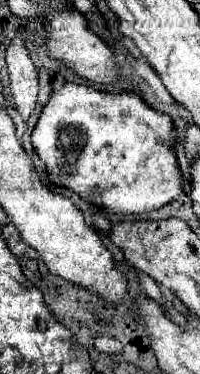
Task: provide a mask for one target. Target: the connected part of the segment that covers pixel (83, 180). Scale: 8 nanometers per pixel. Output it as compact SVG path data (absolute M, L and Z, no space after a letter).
M66 82L42 108L40 120L32 132L32 144L38 156L44 160L50 180L56 186L66 186L88 198L94 206L106 208L110 212L144 214L170 204L184 192L184 178L174 152L174 134L174 120L168 114L156 112L152 106L148 106L136 90L110 94L92 86Z

